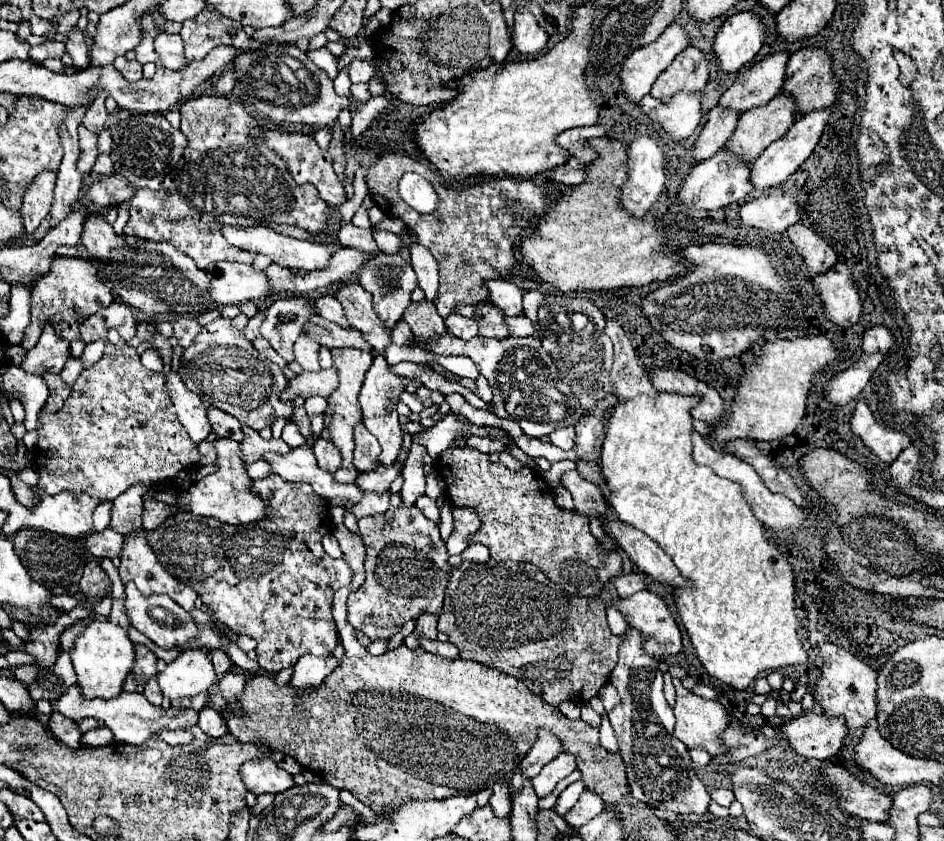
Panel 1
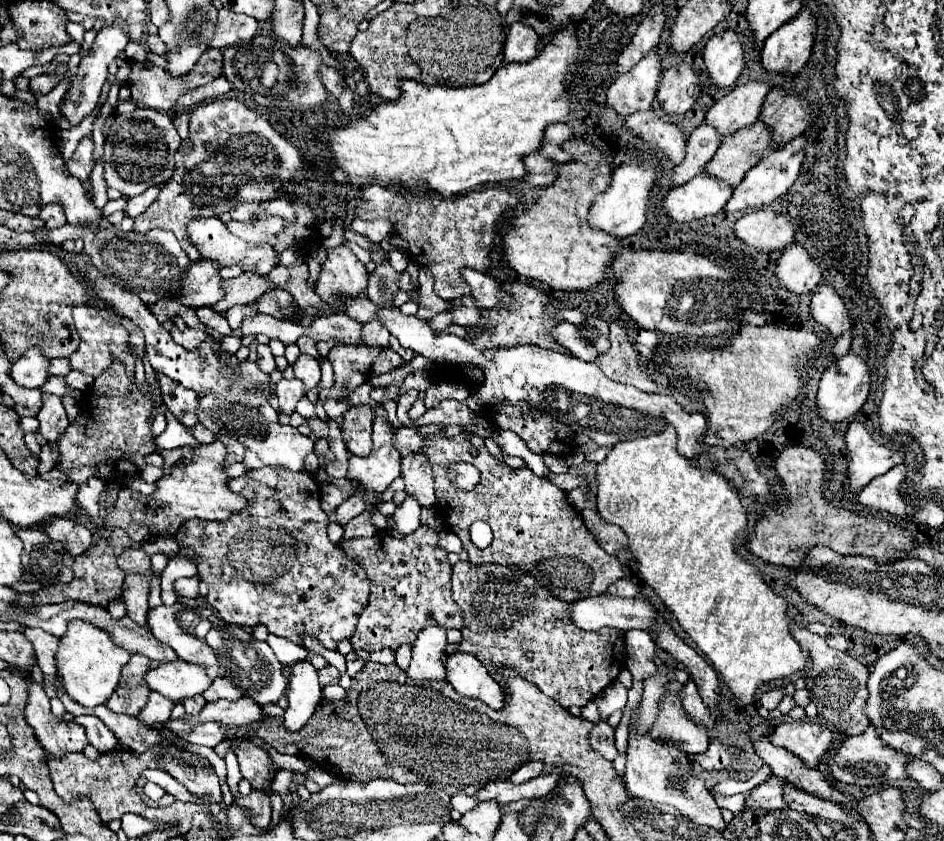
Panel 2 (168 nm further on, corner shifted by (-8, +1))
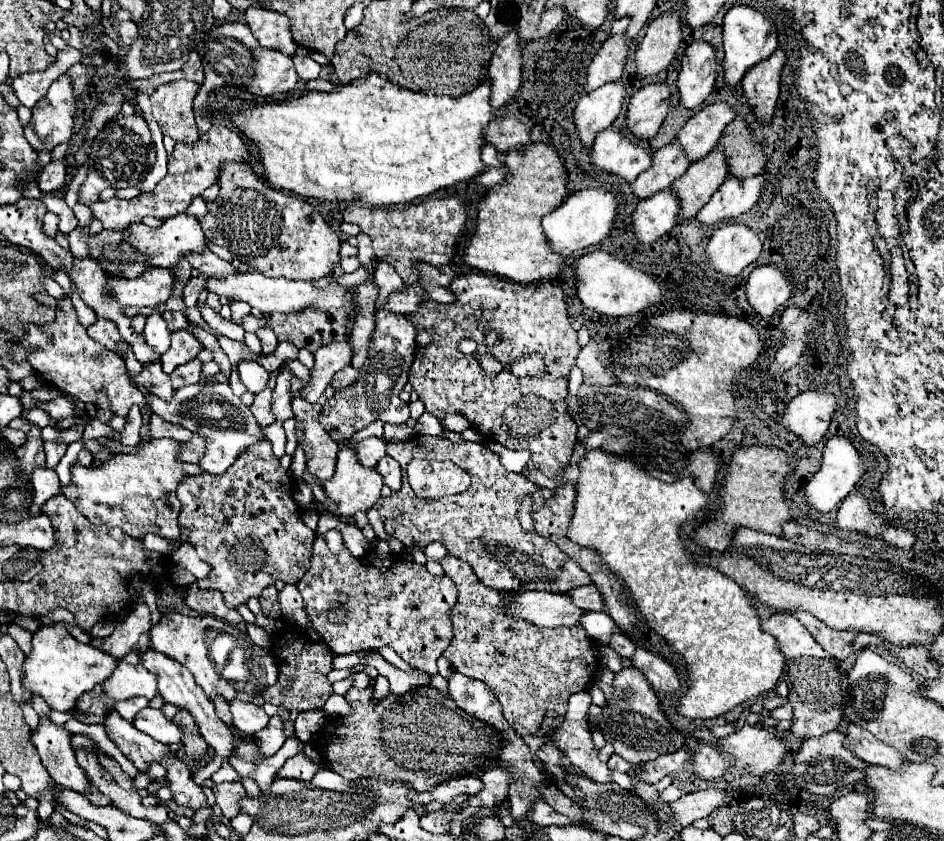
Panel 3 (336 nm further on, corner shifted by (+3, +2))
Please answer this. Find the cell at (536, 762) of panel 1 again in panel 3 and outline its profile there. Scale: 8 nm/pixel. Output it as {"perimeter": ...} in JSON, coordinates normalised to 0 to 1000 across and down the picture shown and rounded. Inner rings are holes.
{"perimeter":[[[524,911],[520,916],[516,916],[512,923],[512,939],[505,944],[505,946],[499,946],[497,954],[490,958],[503,958],[503,961],[520,961],[520,958],[526,958],[531,954],[537,951],[539,946],[539,935],[543,932],[543,925],[541,925],[541,916],[535,916],[533,911]]]}

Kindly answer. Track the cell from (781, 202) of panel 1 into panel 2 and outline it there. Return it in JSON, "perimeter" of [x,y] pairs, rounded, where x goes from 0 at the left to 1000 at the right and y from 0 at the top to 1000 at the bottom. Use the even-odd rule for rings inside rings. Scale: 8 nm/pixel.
{"perimeter":[[[811,249],[794,251],[784,258],[778,268],[778,277],[786,289],[801,296],[803,301],[826,298],[841,287],[841,272],[837,260],[828,256],[826,268],[826,256]]]}

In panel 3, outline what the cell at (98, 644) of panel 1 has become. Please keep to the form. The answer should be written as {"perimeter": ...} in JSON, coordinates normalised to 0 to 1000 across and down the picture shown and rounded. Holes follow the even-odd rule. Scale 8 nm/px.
{"perimeter":[[[67,740],[56,744],[43,744],[35,754],[35,775],[29,778],[24,790],[24,816],[33,825],[43,825],[48,835],[63,847],[79,842],[84,828],[94,823],[101,813],[107,813],[122,797],[124,785],[115,778],[79,761]]]}

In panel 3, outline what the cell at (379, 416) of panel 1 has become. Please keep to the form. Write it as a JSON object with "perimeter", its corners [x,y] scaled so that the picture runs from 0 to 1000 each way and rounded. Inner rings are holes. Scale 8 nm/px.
{"perimeter":[[[361,530],[355,564],[342,573],[344,587],[357,597],[359,611],[372,616],[380,606],[391,606],[404,592],[406,566],[397,556],[380,549],[374,530]]]}

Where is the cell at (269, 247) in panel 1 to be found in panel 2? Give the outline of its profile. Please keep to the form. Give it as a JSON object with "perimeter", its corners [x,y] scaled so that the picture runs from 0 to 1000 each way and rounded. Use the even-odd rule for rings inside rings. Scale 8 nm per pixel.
{"perimeter":[[[208,258],[199,265],[199,287],[210,296],[214,308],[227,310],[231,317],[246,317],[254,315],[258,322],[269,322],[275,327],[284,327],[286,320],[292,317],[292,301],[286,291],[263,291],[244,275],[239,275],[239,265],[235,265],[231,258]]]}

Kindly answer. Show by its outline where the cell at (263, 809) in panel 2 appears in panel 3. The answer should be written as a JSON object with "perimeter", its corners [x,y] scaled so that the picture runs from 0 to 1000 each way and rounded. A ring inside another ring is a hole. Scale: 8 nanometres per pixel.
{"perimeter":[[[255,930],[228,932],[226,942],[228,942],[230,956],[232,956],[236,970],[240,970],[243,975],[249,973],[253,968],[253,951],[257,951],[257,946],[260,946],[260,937],[255,935]]]}

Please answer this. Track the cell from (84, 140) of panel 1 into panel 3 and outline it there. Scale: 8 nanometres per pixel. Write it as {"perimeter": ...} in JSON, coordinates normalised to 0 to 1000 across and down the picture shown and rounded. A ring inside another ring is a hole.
{"perimeter":[[[63,188],[63,190],[52,193],[41,209],[41,226],[46,226],[46,228],[67,226],[69,216],[71,216],[71,207],[73,207],[73,190],[71,188]]]}

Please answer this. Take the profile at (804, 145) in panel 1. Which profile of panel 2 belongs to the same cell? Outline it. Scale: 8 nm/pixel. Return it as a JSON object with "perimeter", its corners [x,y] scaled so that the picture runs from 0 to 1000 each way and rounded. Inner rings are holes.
{"perimeter":[[[843,163],[841,168],[837,168],[833,175],[828,177],[820,177],[816,180],[809,189],[805,189],[786,213],[786,218],[775,227],[775,234],[771,237],[771,241],[767,244],[769,253],[780,253],[780,251],[788,251],[788,249],[797,249],[797,246],[809,246],[816,244],[820,237],[828,234],[839,218],[845,210],[847,196],[852,191],[852,172],[854,165],[852,163]]]}

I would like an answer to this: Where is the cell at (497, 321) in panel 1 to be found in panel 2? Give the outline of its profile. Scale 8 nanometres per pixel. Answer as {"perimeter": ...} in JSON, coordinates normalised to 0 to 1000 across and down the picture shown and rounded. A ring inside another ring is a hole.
{"perimeter":[[[487,353],[481,358],[475,358],[479,367],[475,367],[475,372],[479,375],[479,382],[483,386],[502,386],[504,382],[508,382],[508,367],[502,363],[502,358],[498,353]]]}

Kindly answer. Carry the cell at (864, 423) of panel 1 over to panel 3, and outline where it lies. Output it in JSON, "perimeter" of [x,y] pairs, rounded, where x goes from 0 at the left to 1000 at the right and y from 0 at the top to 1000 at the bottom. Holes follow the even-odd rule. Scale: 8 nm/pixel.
{"perimeter":[[[882,518],[876,523],[874,533],[872,533],[872,552],[870,559],[857,571],[855,580],[853,580],[853,590],[855,597],[870,606],[870,609],[878,609],[882,606],[901,583],[904,578],[914,568],[914,564],[921,559],[921,549],[916,547],[916,542],[901,528],[901,523],[897,518]]]}

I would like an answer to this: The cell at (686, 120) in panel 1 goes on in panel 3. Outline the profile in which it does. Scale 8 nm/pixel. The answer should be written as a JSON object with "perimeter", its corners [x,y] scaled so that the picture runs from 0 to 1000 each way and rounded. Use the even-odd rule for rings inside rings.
{"perimeter":[[[651,150],[641,152],[628,169],[628,195],[637,205],[649,205],[664,216],[671,216],[681,202],[690,200],[692,181],[666,169]]]}

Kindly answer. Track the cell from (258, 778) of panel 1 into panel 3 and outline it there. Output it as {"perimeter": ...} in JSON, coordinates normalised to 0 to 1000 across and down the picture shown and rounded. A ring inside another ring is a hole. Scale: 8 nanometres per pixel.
{"perimeter":[[[162,771],[149,775],[147,782],[149,782],[149,790],[151,790],[156,797],[160,797],[160,799],[164,799],[164,801],[168,804],[168,825],[175,830],[175,835],[185,837],[188,842],[196,842],[196,844],[202,847],[202,851],[207,854],[209,866],[211,866],[215,880],[226,889],[226,901],[224,901],[209,920],[204,920],[204,927],[211,932],[211,925],[215,925],[215,927],[224,925],[224,920],[228,920],[228,918],[234,913],[234,908],[236,908],[238,904],[243,904],[243,901],[249,897],[249,892],[251,892],[251,878],[249,878],[247,868],[230,851],[226,835],[224,835],[224,832],[219,830],[219,825],[207,813],[202,799],[200,799],[198,794],[194,794],[194,790],[181,785],[179,780],[173,780],[173,778],[164,775]]]}

